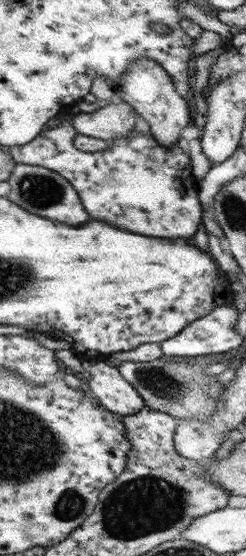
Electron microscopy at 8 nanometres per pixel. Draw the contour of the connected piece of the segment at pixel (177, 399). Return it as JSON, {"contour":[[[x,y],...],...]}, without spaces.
{"contour":[[[161,358],[150,362],[125,361],[116,364],[121,375],[137,390],[145,406],[165,411],[179,419],[210,419],[216,409],[222,391],[228,382],[221,382],[214,375],[205,372],[206,365],[188,362],[168,362]]]}

